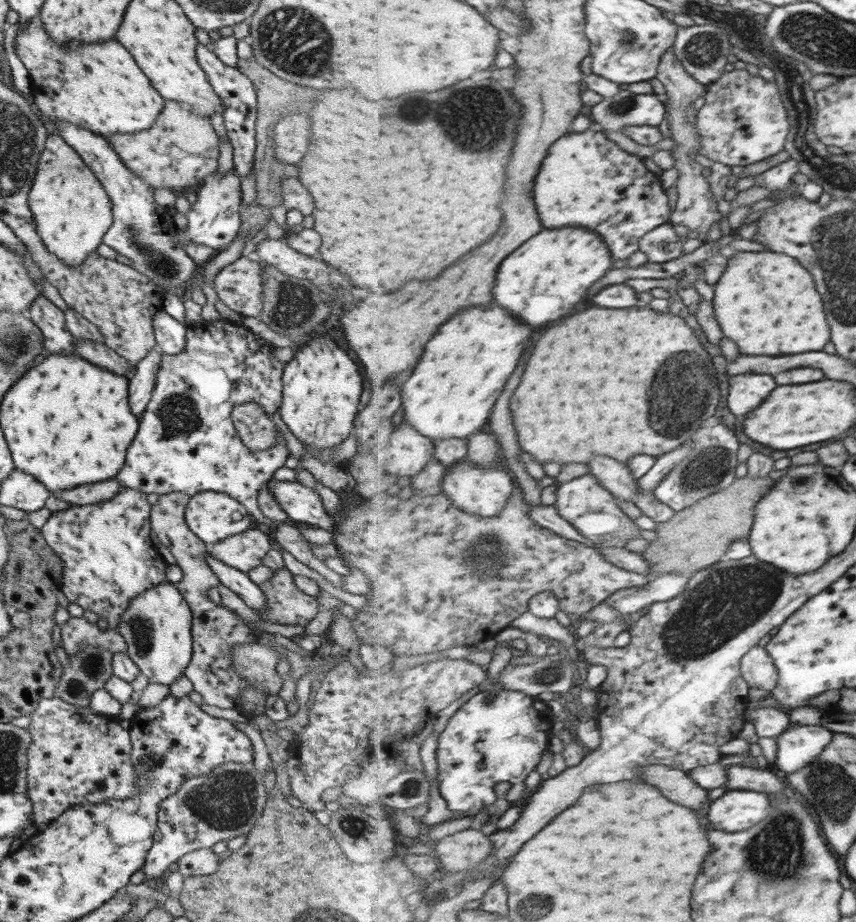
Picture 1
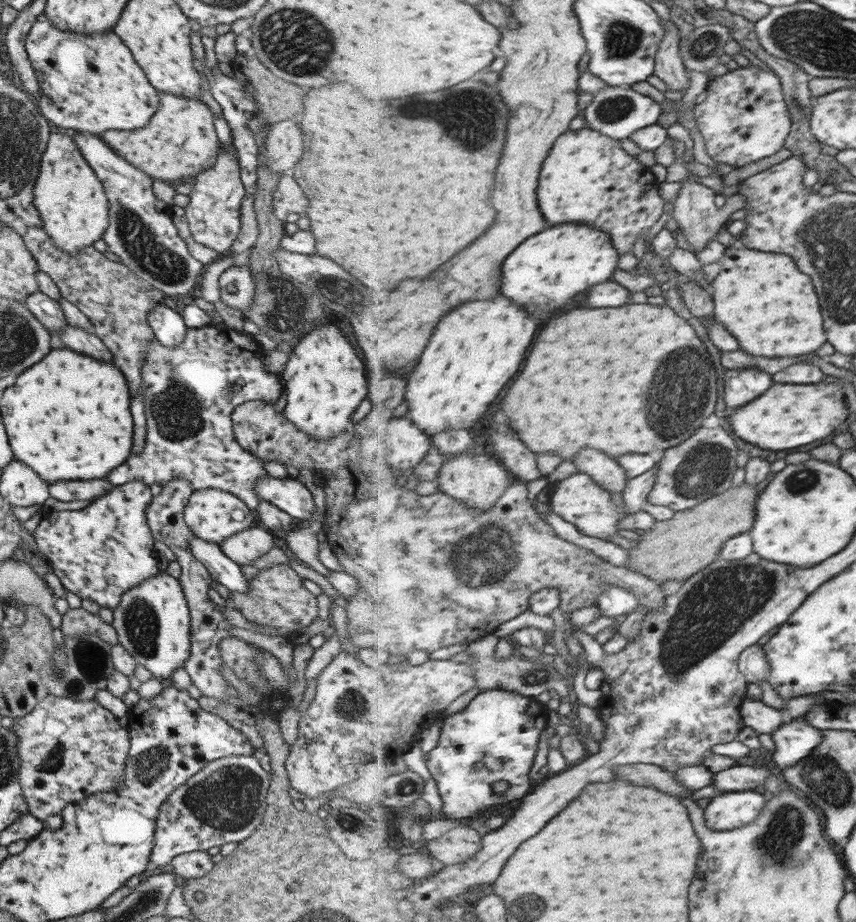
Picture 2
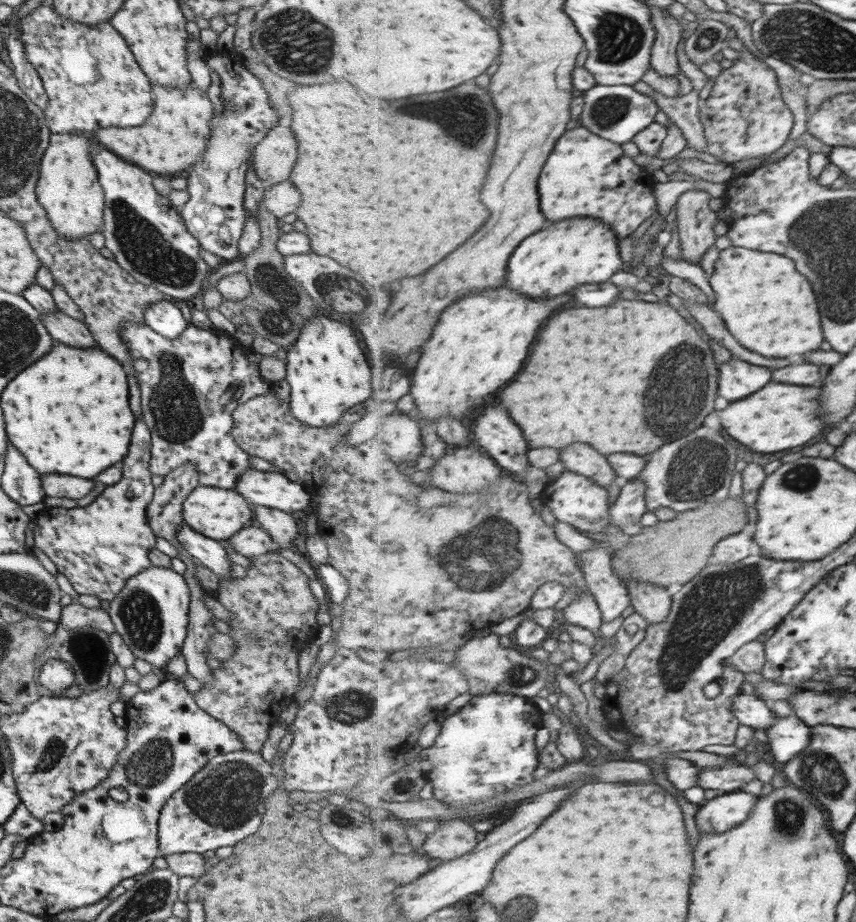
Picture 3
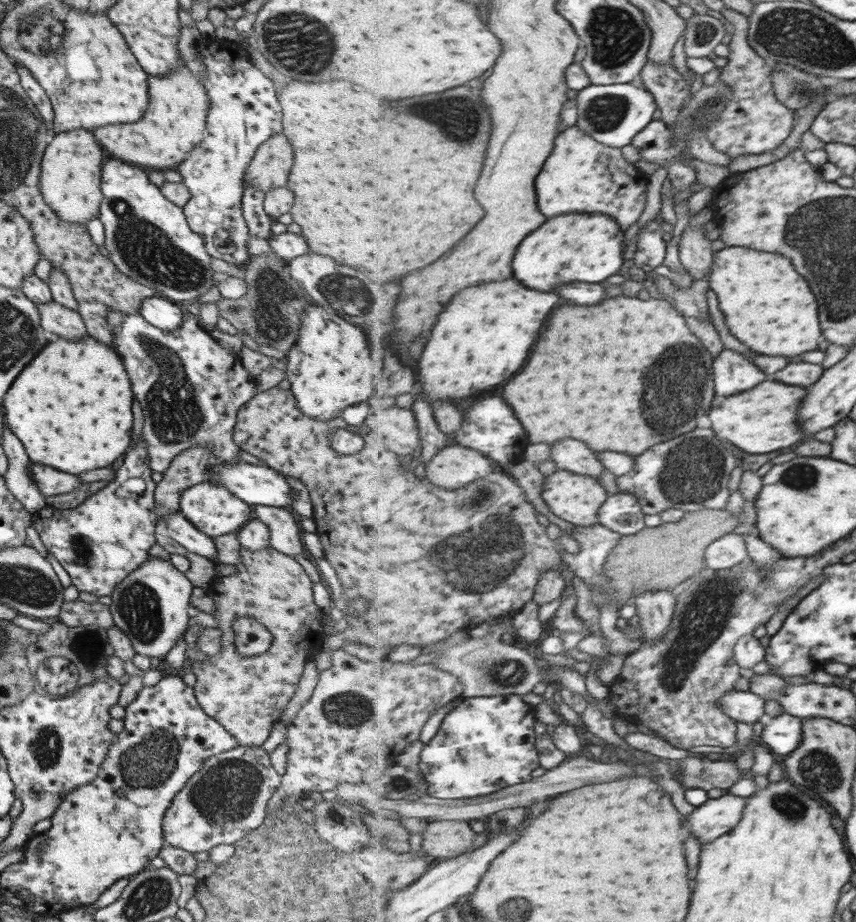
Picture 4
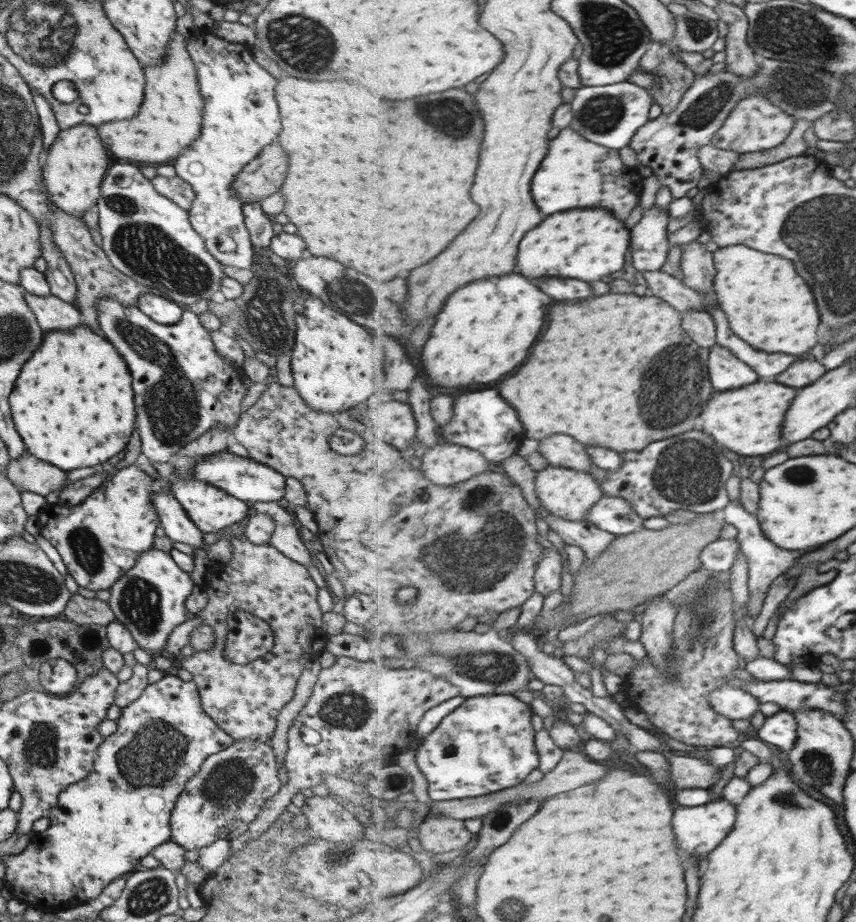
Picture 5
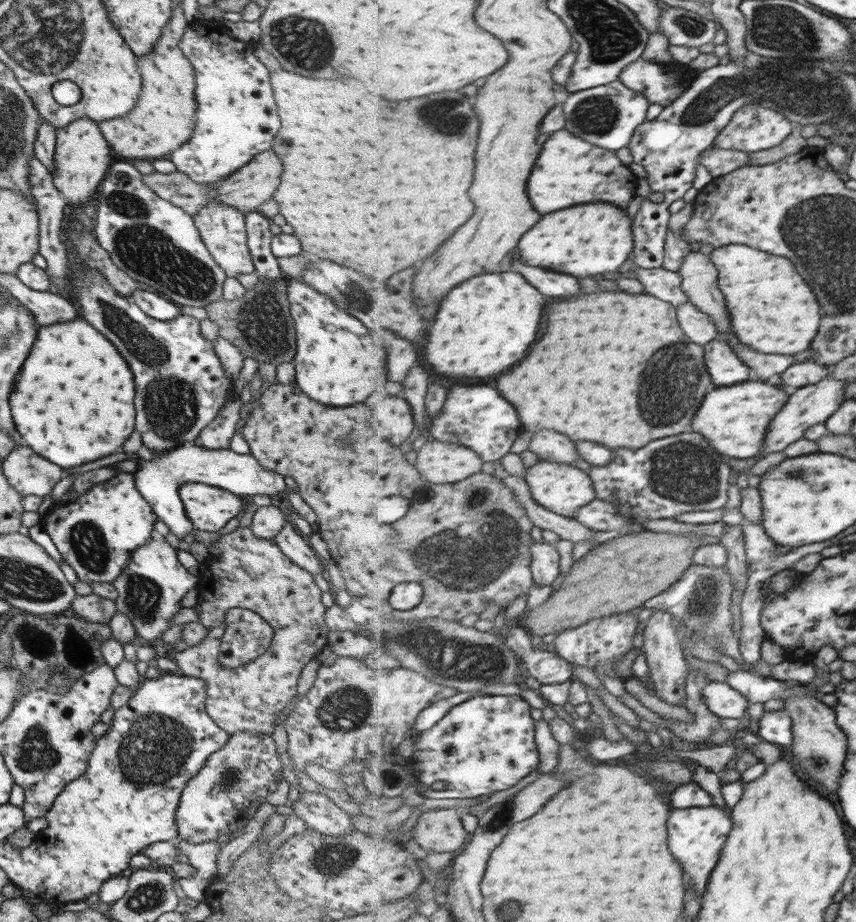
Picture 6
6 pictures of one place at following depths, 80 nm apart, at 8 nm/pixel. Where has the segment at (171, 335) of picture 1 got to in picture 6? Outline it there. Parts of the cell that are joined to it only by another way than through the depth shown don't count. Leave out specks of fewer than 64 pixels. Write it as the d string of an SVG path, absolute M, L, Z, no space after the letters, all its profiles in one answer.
M144 287L133 289L133 292L130 292L129 299L141 312L154 320L169 321L180 315L178 306Z

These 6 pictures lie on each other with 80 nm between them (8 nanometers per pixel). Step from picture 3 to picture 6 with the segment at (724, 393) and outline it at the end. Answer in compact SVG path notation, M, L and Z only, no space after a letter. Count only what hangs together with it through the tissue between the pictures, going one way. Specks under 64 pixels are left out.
M713 339L704 346L708 371L717 387L750 380L751 368L725 341Z

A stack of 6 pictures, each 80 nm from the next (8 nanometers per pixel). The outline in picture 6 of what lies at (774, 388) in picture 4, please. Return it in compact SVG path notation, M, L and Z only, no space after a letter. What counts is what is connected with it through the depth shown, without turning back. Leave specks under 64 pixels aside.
M763 380L745 381L733 386L715 387L705 397L705 404L692 418L690 431L702 434L721 455L731 460L753 458L763 452L771 420L790 399L791 390L779 390Z

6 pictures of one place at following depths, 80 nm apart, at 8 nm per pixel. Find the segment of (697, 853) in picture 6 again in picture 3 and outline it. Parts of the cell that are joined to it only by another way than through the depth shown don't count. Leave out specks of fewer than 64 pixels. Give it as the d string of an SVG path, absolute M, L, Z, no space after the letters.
M740 790L719 793L717 797L698 808L695 814L697 826L708 836L718 836L720 833L732 831L751 816L759 802L760 796Z

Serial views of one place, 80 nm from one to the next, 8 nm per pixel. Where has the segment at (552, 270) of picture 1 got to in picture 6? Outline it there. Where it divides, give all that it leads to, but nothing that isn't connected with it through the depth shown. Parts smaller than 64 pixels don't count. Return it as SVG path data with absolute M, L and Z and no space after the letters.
M591 202L543 216L537 228L521 238L521 254L529 264L567 272L573 276L597 276L619 270L634 252L634 232L627 210L609 202Z

